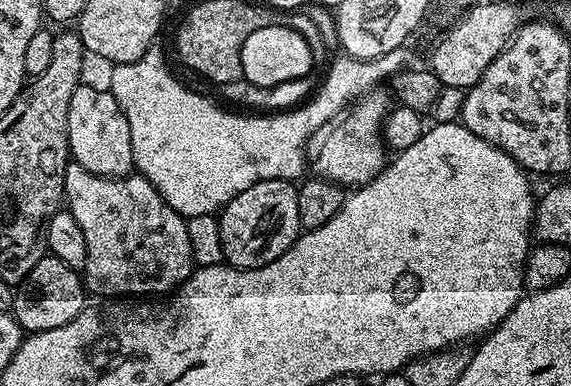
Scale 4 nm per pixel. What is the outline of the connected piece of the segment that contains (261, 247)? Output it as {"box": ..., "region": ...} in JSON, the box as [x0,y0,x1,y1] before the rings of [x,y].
{"box":[219,179,302,269],"region":[[[278,179],[276,181],[260,181],[247,187],[247,191],[243,191],[243,195],[235,195],[235,199],[231,199],[231,203],[227,203],[219,214],[224,260],[234,269],[258,269],[279,259],[279,255],[283,255],[283,251],[290,249],[302,232],[299,223],[297,191],[298,186],[294,182]]]}

